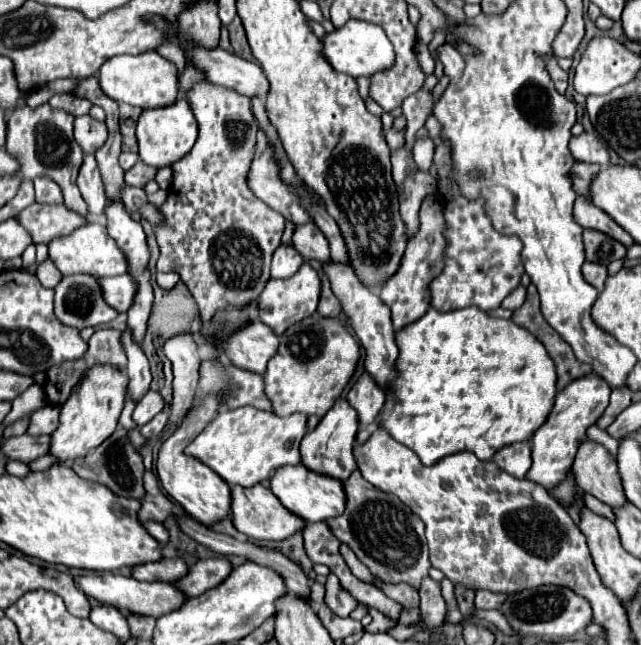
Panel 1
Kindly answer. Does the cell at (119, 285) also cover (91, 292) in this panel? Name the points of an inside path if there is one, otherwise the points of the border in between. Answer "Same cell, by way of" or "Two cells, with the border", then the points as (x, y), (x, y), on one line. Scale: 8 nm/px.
Two cells, with the border (98, 277), (103, 290), (103, 297), (119, 313)

